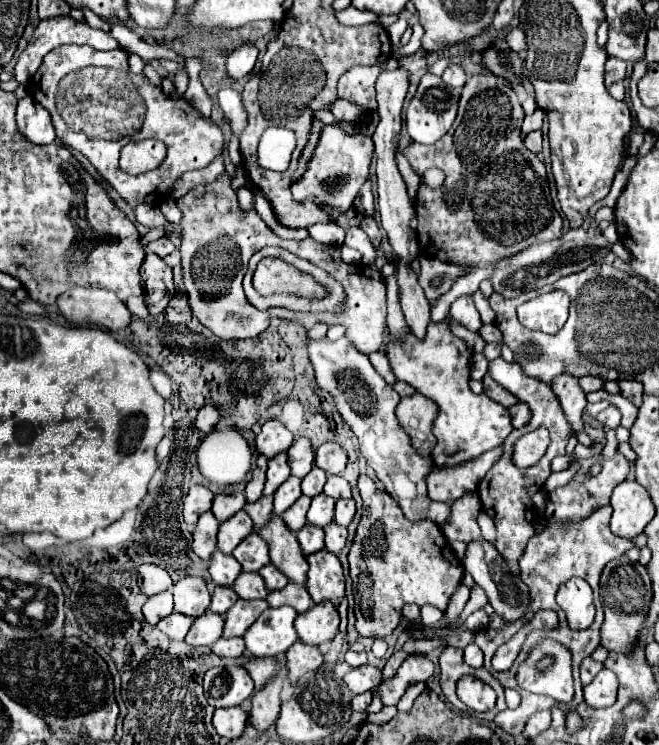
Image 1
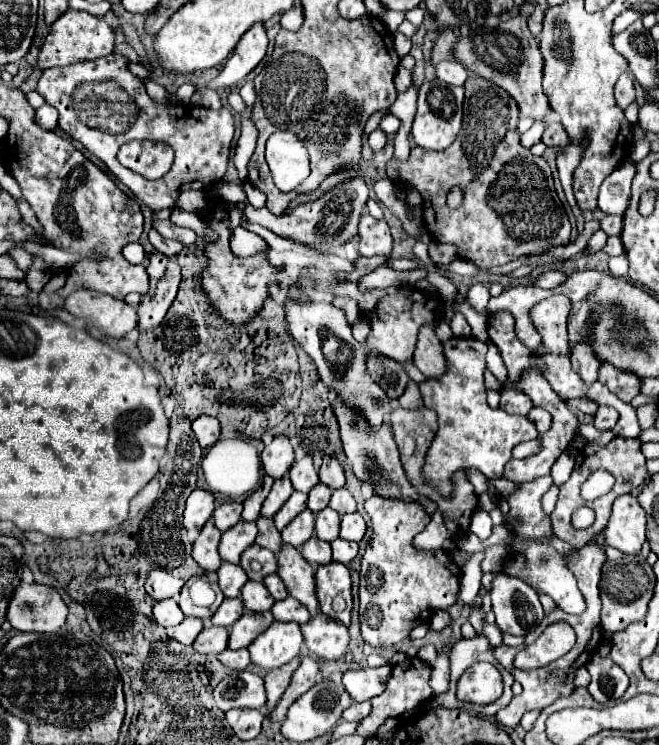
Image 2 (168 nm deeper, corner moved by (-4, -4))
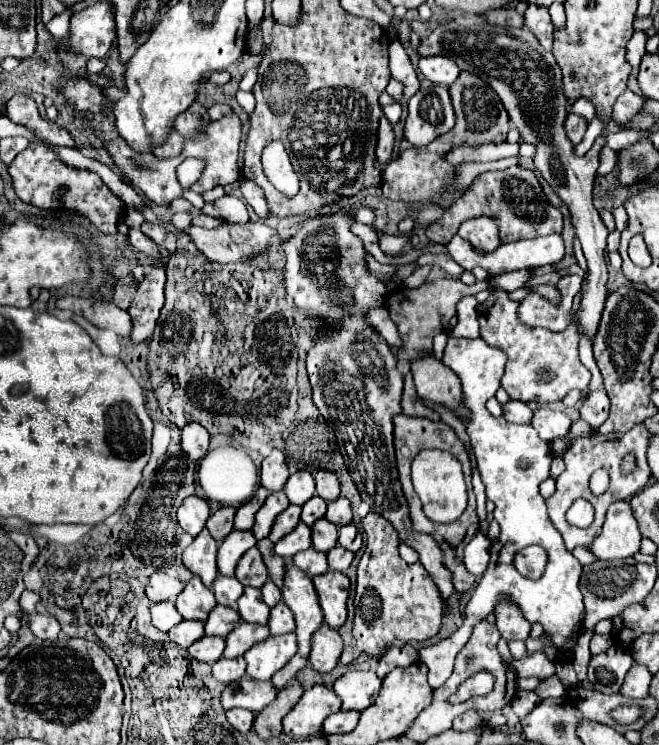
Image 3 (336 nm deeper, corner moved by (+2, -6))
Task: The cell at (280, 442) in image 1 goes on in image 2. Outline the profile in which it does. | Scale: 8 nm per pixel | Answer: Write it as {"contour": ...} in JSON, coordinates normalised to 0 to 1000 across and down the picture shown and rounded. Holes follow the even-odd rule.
{"contour":[[[419,585],[398,607],[401,634],[413,642],[428,642],[446,623],[446,601],[434,585]]]}

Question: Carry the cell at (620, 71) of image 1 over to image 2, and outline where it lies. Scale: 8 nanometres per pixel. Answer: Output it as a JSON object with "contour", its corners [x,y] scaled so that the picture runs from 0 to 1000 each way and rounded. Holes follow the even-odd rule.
{"contour":[[[956,99],[950,102],[941,102],[938,113],[935,113],[935,137],[941,145],[953,145],[959,137],[965,134],[965,126],[962,126],[962,107]]]}

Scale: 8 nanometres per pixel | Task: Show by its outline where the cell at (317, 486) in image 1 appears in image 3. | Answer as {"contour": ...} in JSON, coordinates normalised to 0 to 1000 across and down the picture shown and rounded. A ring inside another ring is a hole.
{"contour":[[[473,666],[461,679],[458,679],[458,701],[473,706],[483,695],[495,690],[495,674],[486,671],[483,666]]]}

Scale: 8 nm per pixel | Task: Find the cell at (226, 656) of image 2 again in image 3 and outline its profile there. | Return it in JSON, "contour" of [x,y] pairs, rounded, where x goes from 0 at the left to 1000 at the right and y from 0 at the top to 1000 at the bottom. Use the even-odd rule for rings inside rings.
{"contour":[[[364,881],[364,883],[352,883],[352,886],[334,883],[334,886],[328,886],[325,894],[322,894],[325,910],[328,910],[331,915],[337,915],[337,918],[349,918],[349,915],[367,910],[370,902],[373,902],[373,889],[370,889],[367,881]]]}

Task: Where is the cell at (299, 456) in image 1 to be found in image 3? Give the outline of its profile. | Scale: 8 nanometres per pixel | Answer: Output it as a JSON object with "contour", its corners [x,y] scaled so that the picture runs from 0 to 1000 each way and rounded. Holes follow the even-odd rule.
{"contour":[[[452,631],[446,634],[434,652],[431,652],[431,663],[437,666],[437,671],[443,677],[452,677],[458,679],[464,671],[470,671],[476,663],[480,663],[480,655],[476,655],[476,642],[467,631]]]}

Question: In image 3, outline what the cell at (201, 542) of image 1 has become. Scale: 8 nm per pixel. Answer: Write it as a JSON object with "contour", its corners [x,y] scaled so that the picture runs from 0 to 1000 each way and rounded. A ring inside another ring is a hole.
{"contour":[[[310,709],[294,728],[279,738],[279,760],[294,770],[303,773],[307,781],[319,789],[322,781],[331,773],[331,762],[328,762],[328,738],[331,738],[331,728],[316,717],[316,711]]]}

